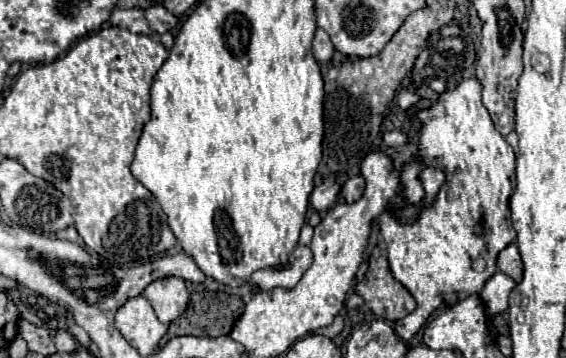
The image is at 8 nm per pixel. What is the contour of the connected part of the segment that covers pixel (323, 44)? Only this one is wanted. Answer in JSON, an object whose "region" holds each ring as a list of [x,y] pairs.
{"region":[[[321,28],[315,30],[315,38],[313,38],[313,56],[319,60],[319,62],[329,62],[331,56],[333,56],[333,44],[329,40],[329,34]]]}

